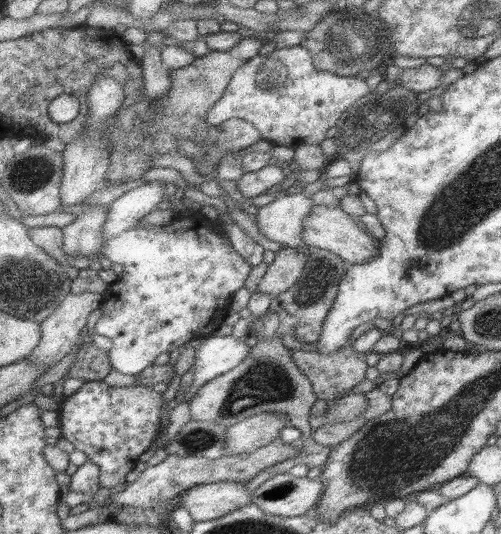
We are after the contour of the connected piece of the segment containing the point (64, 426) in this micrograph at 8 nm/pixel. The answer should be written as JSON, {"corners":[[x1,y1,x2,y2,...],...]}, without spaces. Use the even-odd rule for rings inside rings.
{"corners":[[100,381,84,382,74,393,66,396,56,409,58,428,61,437,73,445,73,449,82,451,87,461,94,463,99,469,99,484,101,487,111,488,122,485,130,480,130,475,138,457,144,453,156,438,159,432,161,393,154,392,150,386,110,387]]}

